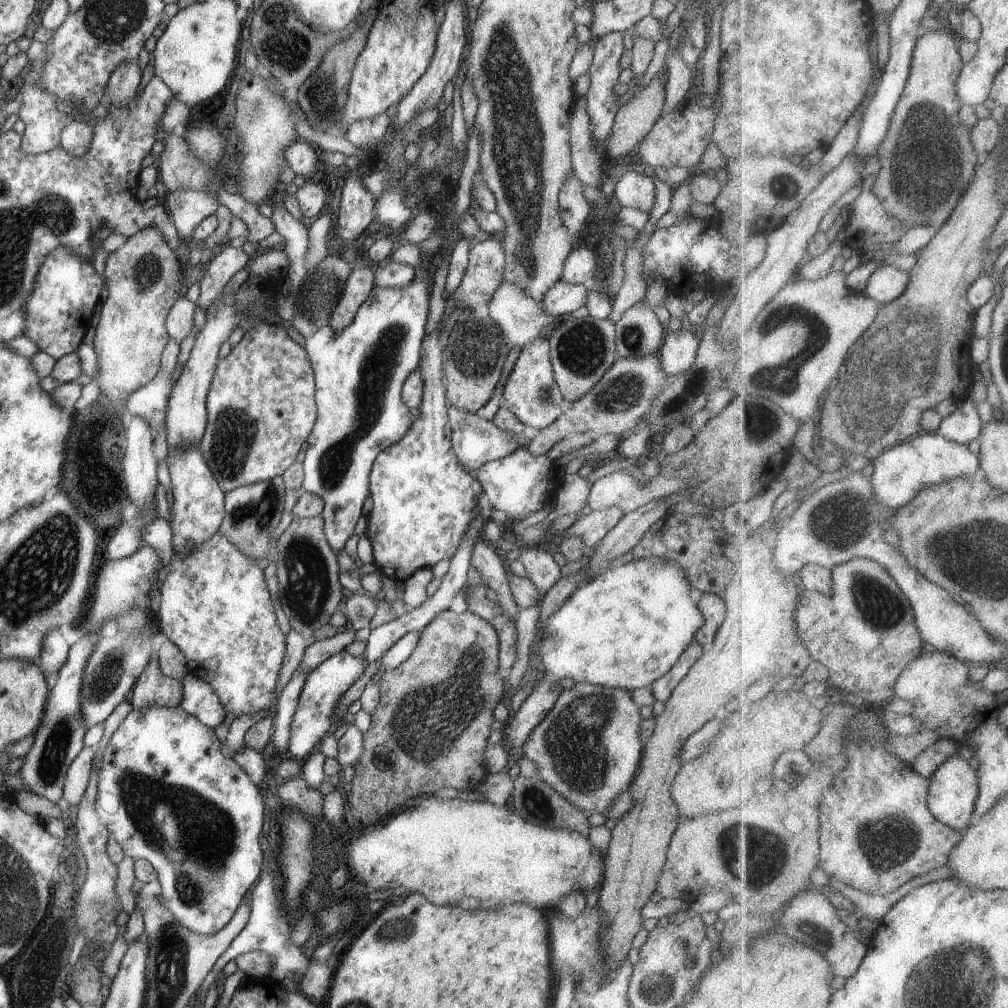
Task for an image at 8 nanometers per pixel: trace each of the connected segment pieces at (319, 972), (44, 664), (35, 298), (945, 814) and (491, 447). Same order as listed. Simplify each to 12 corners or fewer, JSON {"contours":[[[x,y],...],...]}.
{"contours":[[[309,960],[298,990],[320,1004],[331,987],[332,966]],[[60,627],[44,635],[38,663],[45,678],[66,662],[71,646]],[[52,250],[26,302],[26,332],[56,360],[84,340],[104,278]],[[959,754],[931,778],[930,808],[966,832],[981,791]],[[447,407],[454,452],[473,473],[519,448],[492,421]]]}

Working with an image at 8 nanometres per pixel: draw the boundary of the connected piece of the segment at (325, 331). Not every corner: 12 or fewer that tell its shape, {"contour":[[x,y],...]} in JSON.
{"contour":[[375,286],[304,346],[317,419],[301,488],[336,554],[375,458],[413,423],[430,286]]}

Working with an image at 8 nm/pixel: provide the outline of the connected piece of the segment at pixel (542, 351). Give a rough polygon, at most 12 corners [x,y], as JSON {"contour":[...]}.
{"contour":[[548,337],[521,348],[501,402],[538,431],[566,404]]}

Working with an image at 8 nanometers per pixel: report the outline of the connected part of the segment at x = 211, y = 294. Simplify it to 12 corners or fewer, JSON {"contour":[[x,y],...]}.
{"contour":[[240,247],[216,252],[195,305],[209,309],[226,283],[249,264]]}

